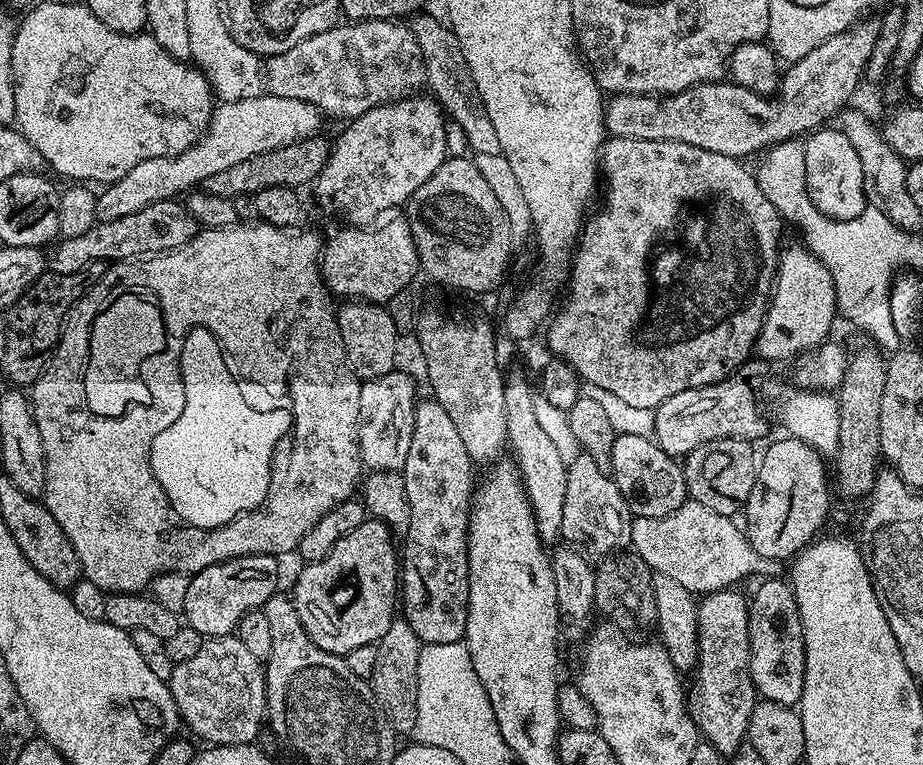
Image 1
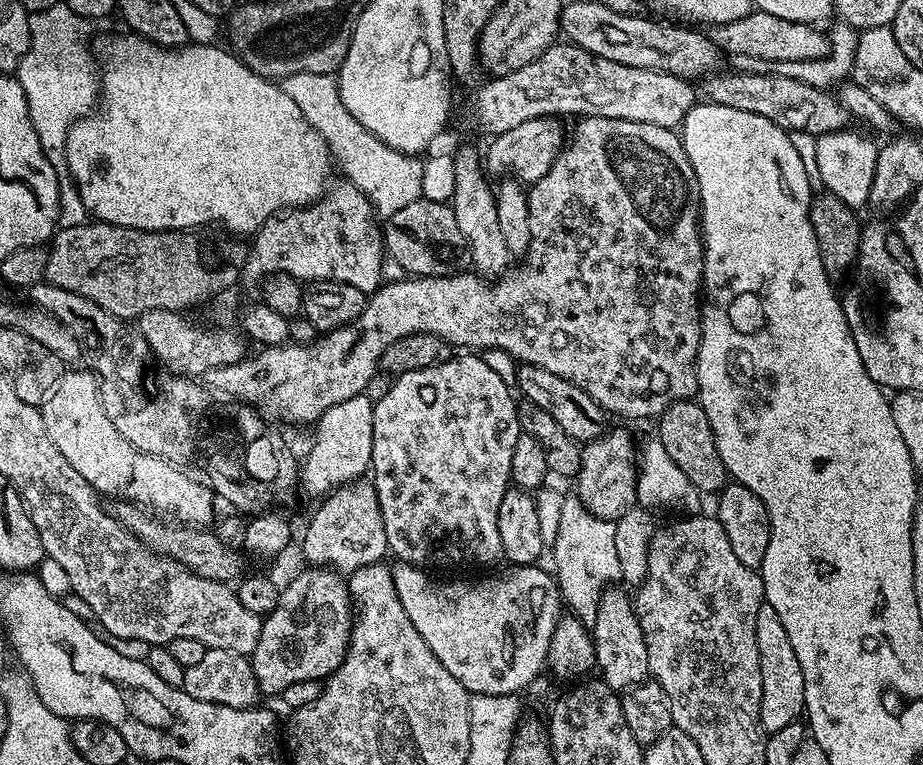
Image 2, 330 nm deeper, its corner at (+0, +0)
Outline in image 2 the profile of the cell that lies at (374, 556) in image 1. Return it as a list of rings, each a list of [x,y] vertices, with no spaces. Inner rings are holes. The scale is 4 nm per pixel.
[[[308,566],[305,569],[305,572],[298,573],[288,585],[285,583],[281,587],[278,606],[274,606],[269,616],[263,617],[258,646],[250,654],[250,667],[254,670],[256,685],[265,697],[279,697],[280,692],[286,690],[286,686],[290,686],[293,682],[323,681],[331,676],[344,660],[352,637],[354,609],[345,577],[335,571],[315,566]]]

